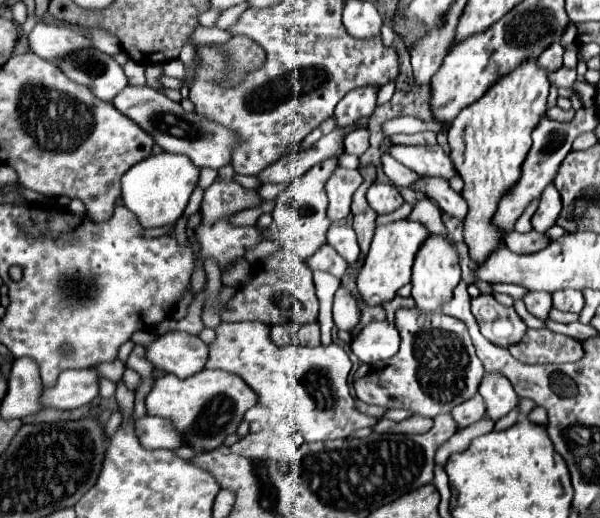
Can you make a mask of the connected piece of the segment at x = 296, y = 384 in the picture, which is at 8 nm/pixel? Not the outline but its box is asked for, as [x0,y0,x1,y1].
[205,322,377,442]

